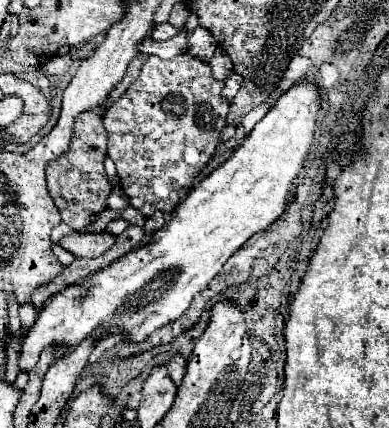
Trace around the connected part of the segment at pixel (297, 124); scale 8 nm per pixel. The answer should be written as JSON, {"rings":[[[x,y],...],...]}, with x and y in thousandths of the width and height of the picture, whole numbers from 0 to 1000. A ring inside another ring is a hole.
{"rings":[[[776,189],[776,194],[766,194],[766,199],[756,199],[756,203],[746,203],[715,236],[710,236],[710,245],[689,259],[689,269],[679,273],[679,278],[668,278],[658,292],[653,292],[653,301],[643,306],[643,315],[632,320],[632,329],[596,357],[596,367],[581,376],[581,381],[571,381],[566,390],[555,390],[530,418],[519,418],[509,432],[499,432],[494,442],[488,442],[488,451],[483,451],[483,460],[452,484],[452,493],[437,502],[437,512],[427,512],[427,521],[422,521],[422,530],[416,535],[406,535],[396,549],[391,549],[391,558],[370,572],[370,577],[360,577],[360,582],[350,582],[350,586],[334,586],[334,591],[324,591],[319,600],[308,600],[303,610],[293,610],[288,619],[278,619],[278,624],[267,624],[267,629],[257,629],[257,633],[247,633],[242,643],[231,643],[216,661],[190,661],[190,666],[175,666],[170,675],[159,675],[154,685],[144,685],[118,713],[113,713],[113,722],[108,722],[108,731],[98,736],[98,745],[93,745],[93,755],[82,759],[82,769],[62,783],[62,797],[57,797],[57,834],[51,834],[51,862],[62,862],[62,867],[77,867],[87,853],[93,853],[93,843],[98,843],[98,829],[108,825],[108,815],[113,811],[123,811],[123,806],[144,806],[144,811],[159,811],[159,806],[170,806],[175,815],[170,820],[180,820],[180,815],[190,815],[211,792],[221,792],[221,787],[231,787],[231,783],[242,783],[247,778],[247,764],[262,764],[262,778],[257,778],[257,787],[267,787],[272,778],[283,778],[283,773],[319,773],[324,778],[324,787],[334,792],[334,797],[370,797],[391,773],[401,773],[401,769],[411,769],[411,764],[422,764],[422,759],[432,759],[432,755],[442,755],[442,750],[452,750],[483,717],[488,717],[488,708],[494,708],[494,699],[499,699],[499,689],[504,685],[514,685],[519,675],[530,675],[535,671],[535,661],[550,652],[550,643],[560,643],[566,638],[566,629],[571,629],[571,619],[653,549],[653,544],[663,544],[663,540],[679,540],[694,521],[704,521],[725,498],[730,498],[730,488],[735,488],[735,479],[740,479],[740,470],[746,470],[746,460],[751,460],[751,442],[756,442],[756,428],[761,428],[761,418],[766,418],[766,404],[776,400],[776,390],[781,390],[781,371],[787,371],[787,362],[797,357],[797,348],[802,348],[802,334],[807,334],[807,311],[812,311],[812,273],[817,273],[817,259],[823,259],[823,236],[828,236],[828,227],[823,227],[823,208],[817,208],[817,199],[812,194],[802,194],[802,189]]]}

